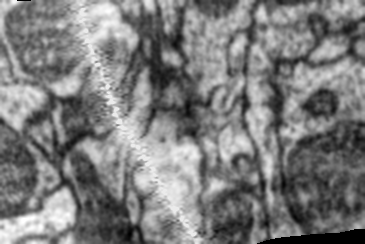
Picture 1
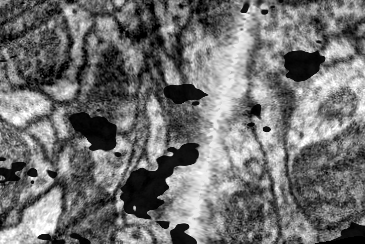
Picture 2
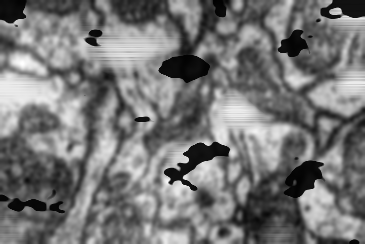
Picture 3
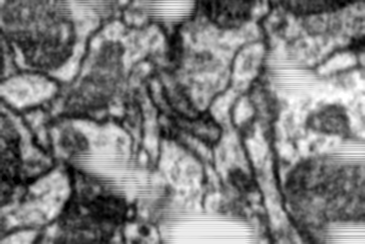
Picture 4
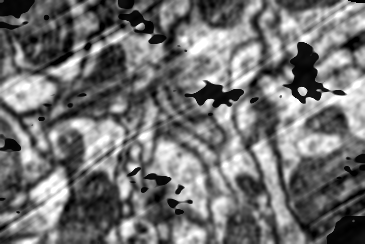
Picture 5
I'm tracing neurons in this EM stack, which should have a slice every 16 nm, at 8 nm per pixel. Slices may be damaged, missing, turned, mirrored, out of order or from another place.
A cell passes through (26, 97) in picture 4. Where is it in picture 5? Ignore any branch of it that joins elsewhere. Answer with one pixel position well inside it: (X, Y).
(23, 91)

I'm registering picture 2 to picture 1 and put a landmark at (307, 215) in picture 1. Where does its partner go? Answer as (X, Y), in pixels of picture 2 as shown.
(315, 211)

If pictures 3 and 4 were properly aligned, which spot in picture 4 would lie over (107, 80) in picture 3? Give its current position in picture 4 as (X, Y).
(261, 76)

